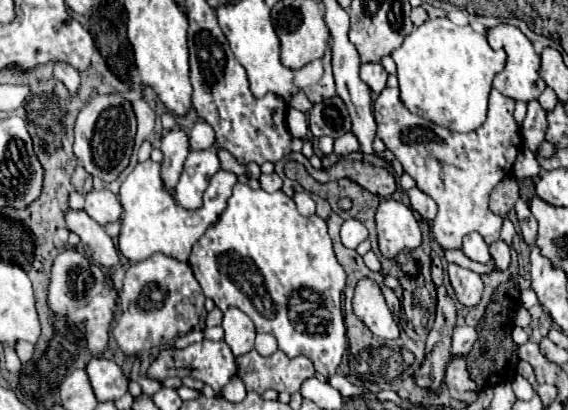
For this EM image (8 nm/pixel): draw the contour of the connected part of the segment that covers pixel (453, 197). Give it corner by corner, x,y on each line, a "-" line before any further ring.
385,87
373,103
377,135
401,161
405,173
417,181
417,187
439,205
439,213
433,219
433,237
443,249
461,249
463,237
473,231
480,233
489,245
499,239
503,219
491,213
489,193
507,175
507,171
511,171
517,157
515,145
521,145
513,107
515,101
511,97
491,89
485,123
463,135
409,113
399,99
399,89

